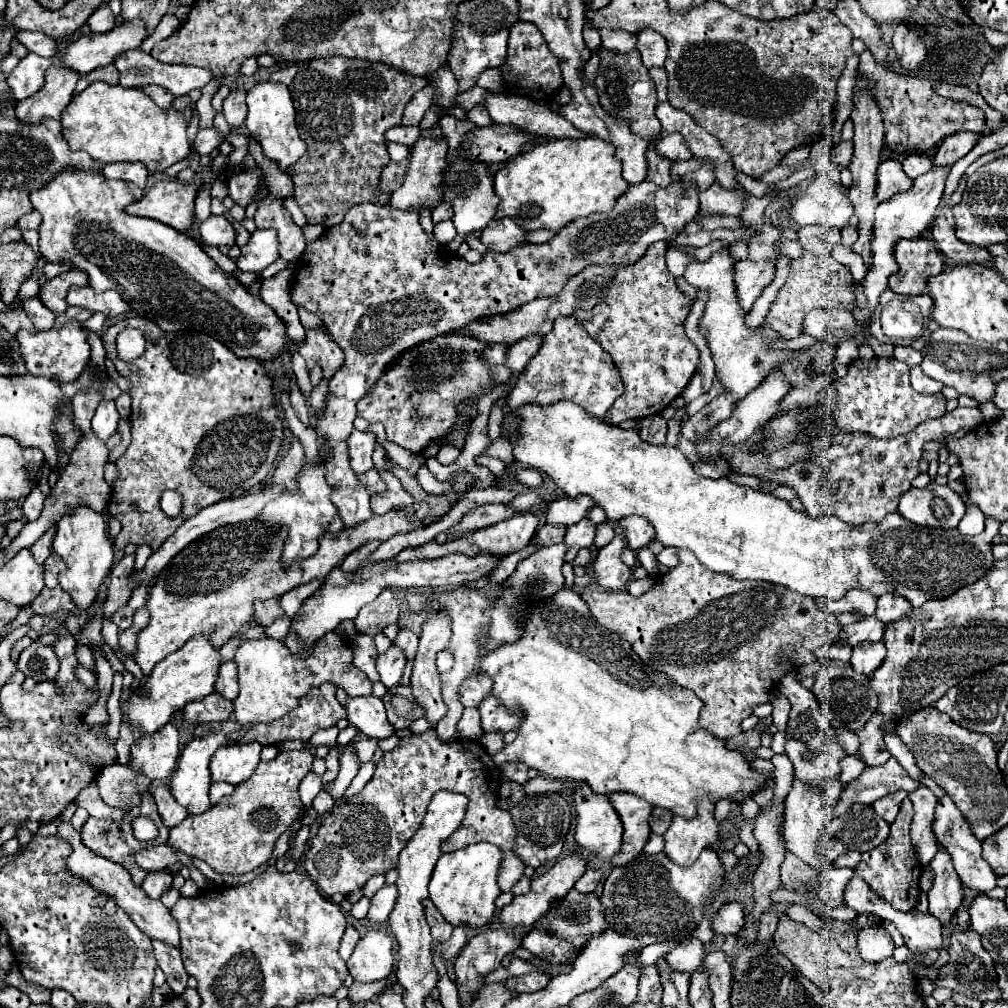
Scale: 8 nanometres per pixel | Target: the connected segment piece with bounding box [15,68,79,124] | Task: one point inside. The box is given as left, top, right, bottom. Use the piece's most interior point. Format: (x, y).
(50, 101)

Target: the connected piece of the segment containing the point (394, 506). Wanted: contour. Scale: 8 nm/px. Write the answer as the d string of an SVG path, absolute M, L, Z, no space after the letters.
M379 472L381 478L385 478L385 484L389 490L385 494L379 494L377 498L371 498L371 506L375 514L385 514L391 510L403 510L407 514L413 514L413 496L403 490L399 480L391 472Z

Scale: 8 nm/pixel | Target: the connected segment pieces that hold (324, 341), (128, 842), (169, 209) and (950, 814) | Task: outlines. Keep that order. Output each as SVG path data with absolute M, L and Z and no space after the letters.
M325 324L307 330L305 344L299 348L301 356L307 362L307 368L319 364L323 368L323 376L331 378L337 368L343 366L343 350L335 340L329 336Z
M143 792L143 794L141 794L141 802L135 804L131 810L127 810L125 816L123 816L123 820L119 820L119 822L113 822L113 820L97 820L97 818L89 816L87 822L85 822L83 828L81 828L81 840L83 840L83 844L85 844L91 852L95 852L97 856L103 856L103 858L107 858L107 860L113 860L113 862L125 866L125 870L131 874L133 884L135 884L135 886L141 886L143 880L145 880L145 876L149 874L149 870L141 868L141 866L135 862L135 854L147 846L145 842L137 842L137 838L133 838L133 834L131 834L131 830L129 830L129 828L131 828L131 820L133 820L137 814L145 814L145 816L157 820L157 824L159 824L159 838L153 840L151 844L163 844L163 842L167 842L167 838L169 838L169 828L167 828L167 826L163 824L163 820L159 818L157 806L155 806L155 800L153 800L151 792Z
M195 176L195 184L187 184L181 180L163 180L145 192L145 196L137 202L131 202L125 212L131 216L145 216L157 222L163 222L179 232L185 232L193 222L193 202L197 190L201 186L201 178Z
M945 796L945 798L941 798L937 802L933 832L937 836L937 842L943 844L949 850L949 854L953 858L953 866L955 866L955 870L957 870L963 886L967 886L967 888L971 888L975 892L987 892L987 890L991 890L991 888L997 886L995 884L997 876L989 868L989 864L981 858L981 842L977 838L973 838L967 822L963 818L963 814L959 812L959 808L953 804L953 800L949 796Z

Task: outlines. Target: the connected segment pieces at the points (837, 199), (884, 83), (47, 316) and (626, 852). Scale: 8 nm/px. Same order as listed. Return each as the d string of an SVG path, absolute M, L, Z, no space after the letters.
M815 178L805 194L793 204L791 218L799 226L823 224L829 228L843 228L853 214L853 202L843 184L829 184Z
M869 50L859 54L855 80L857 78L867 80L871 84L869 92L873 94L873 100L881 110L881 118L885 124L885 146L891 152L927 152L935 150L943 142L943 138L947 138L953 132L983 132L983 114L975 106L937 96L931 88L929 78L925 76L905 76L887 70L885 66L875 62Z
M37 296L25 298L23 300L23 310L31 316L37 330L47 330L55 322L55 314L51 310L45 310L45 306L41 306L41 302L37 302Z
M613 792L607 796L611 806L617 810L621 822L623 822L623 846L613 860L615 866L623 866L635 856L641 854L651 828L649 828L649 818L653 806L645 802L643 798L631 794L631 792Z

